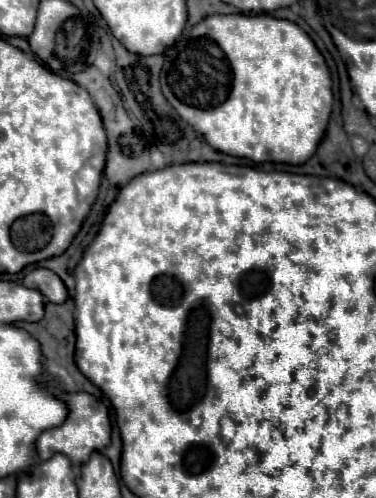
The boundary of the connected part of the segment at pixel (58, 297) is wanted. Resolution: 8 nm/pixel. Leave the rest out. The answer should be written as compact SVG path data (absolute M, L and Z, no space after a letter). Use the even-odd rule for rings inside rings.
M35 268L31 270L25 278L23 278L23 284L27 288L35 288L39 292L43 292L43 296L53 302L53 304L63 304L67 300L67 288L63 288L63 280L47 270L47 268ZM63 292L65 292L65 298L63 298Z

